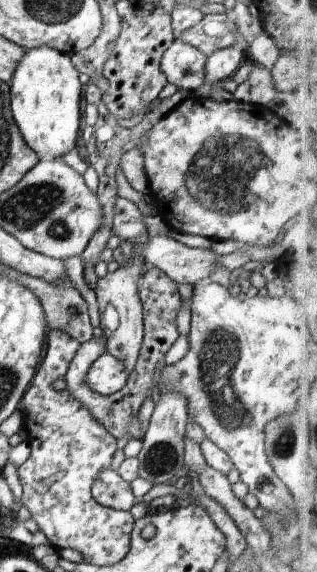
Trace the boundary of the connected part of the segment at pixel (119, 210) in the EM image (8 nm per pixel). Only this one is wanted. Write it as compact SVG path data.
M117 197L112 232L120 239L132 240L141 233L147 233L142 214L131 201Z

